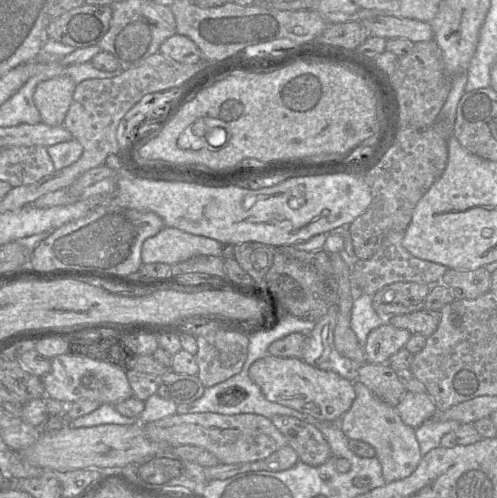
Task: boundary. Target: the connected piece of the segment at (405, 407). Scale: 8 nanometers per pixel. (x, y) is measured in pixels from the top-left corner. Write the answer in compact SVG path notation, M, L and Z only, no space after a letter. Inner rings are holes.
M407 391L395 407L402 421L416 429L430 420L437 411L436 405L427 392Z

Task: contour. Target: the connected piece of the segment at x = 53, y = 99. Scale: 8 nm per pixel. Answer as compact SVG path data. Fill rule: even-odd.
M58 76L40 82L33 93L33 101L40 113L41 123L49 126L63 124L75 89L68 76Z

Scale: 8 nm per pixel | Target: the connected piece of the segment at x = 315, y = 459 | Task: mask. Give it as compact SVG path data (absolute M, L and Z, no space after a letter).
M276 415L271 422L286 437L301 462L315 467L332 456L328 442L314 425L286 415Z

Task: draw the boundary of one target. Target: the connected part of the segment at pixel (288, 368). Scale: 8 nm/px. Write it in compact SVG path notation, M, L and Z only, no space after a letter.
M267 354L253 362L248 374L267 400L309 414L320 421L339 422L351 407L356 395L354 382L332 371L313 367L300 358Z

